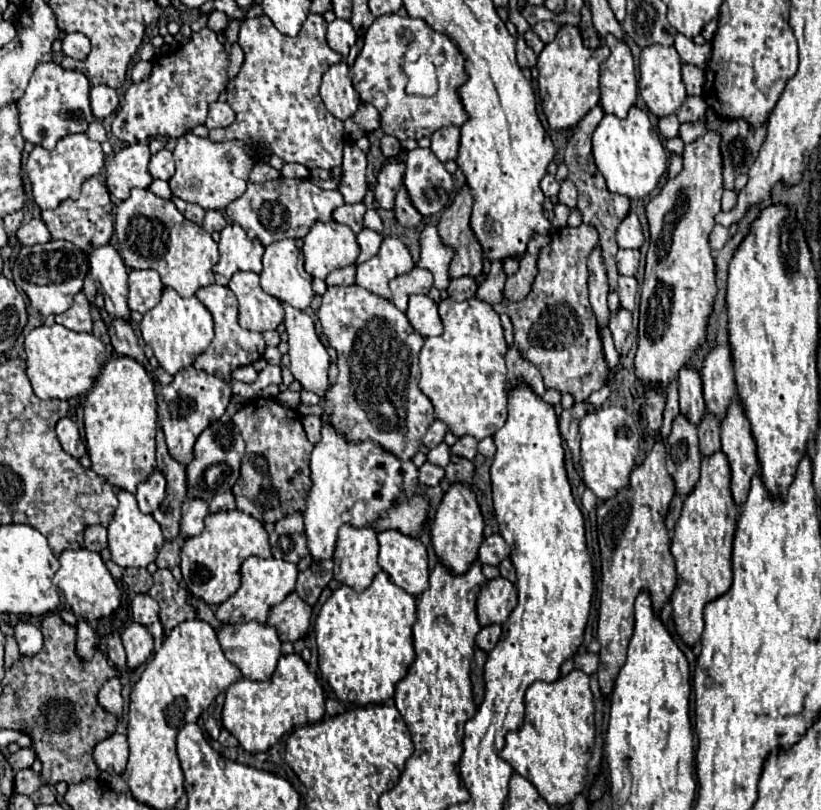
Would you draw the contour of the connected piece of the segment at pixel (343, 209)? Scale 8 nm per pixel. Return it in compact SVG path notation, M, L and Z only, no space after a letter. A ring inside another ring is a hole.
M355 203L355 205L341 205L335 209L333 213L333 221L343 223L347 227L351 227L353 233L359 233L363 229L363 215L365 215L365 205L363 203Z

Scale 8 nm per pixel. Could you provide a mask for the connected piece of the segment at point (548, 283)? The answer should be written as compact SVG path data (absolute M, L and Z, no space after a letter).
M585 223L557 229L555 239L539 251L539 275L529 297L523 303L503 299L493 305L497 313L511 317L519 351L527 361L537 365L545 387L571 393L575 401L583 401L593 391L599 391L607 377L597 321L587 299L587 257L597 241L597 229Z

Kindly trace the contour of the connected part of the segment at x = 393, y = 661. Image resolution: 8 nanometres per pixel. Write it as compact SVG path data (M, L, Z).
M377 573L373 583L357 593L347 585L341 585L333 595L327 599L327 603L321 607L317 619L315 619L315 635L317 635L317 651L319 651L319 671L323 679L331 685L339 701L344 704L353 701L357 705L369 705L369 703L385 703L393 697L395 685L407 675L409 665L415 659L413 649L413 623L417 617L415 597L411 597L407 591L397 587L387 573Z

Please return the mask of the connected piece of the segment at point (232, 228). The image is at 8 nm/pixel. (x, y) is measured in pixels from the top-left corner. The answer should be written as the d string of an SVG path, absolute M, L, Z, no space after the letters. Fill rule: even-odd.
M229 223L221 231L219 263L213 267L213 271L221 273L227 279L235 271L261 273L261 257L263 257L263 245L257 239L251 241L241 225Z

